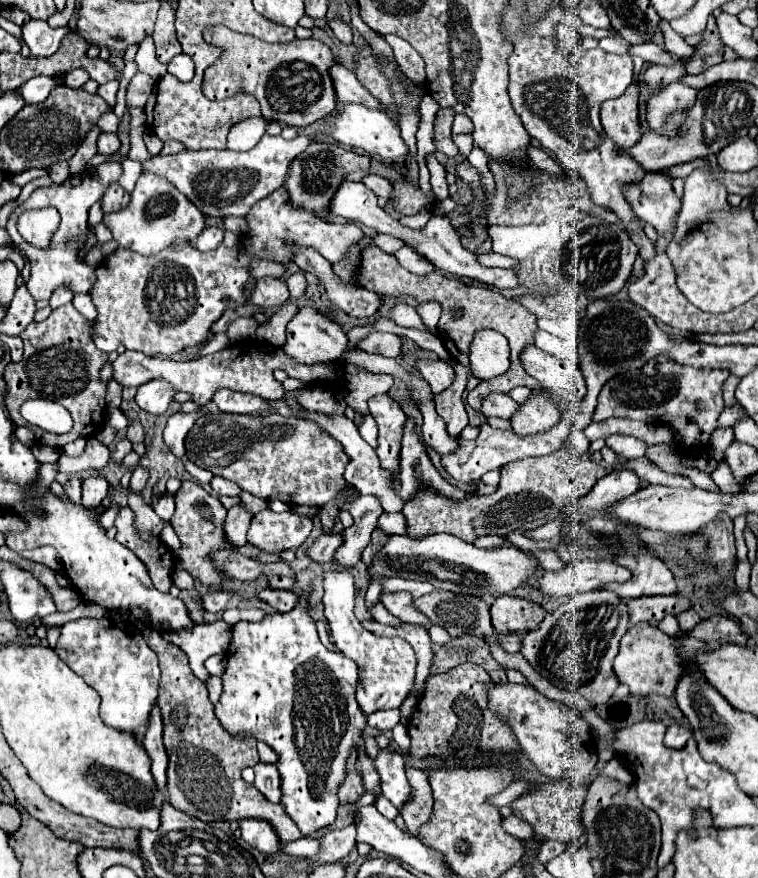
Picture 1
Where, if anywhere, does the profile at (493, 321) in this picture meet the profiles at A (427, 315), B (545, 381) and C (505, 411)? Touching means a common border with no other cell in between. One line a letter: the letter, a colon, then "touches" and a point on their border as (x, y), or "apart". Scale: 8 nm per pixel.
A: touches (440, 316)
B: touches (525, 368)
C: touches (489, 394)

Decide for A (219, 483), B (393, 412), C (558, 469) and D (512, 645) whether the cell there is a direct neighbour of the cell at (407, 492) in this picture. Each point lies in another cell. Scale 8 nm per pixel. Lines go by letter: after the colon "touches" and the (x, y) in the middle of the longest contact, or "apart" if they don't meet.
A: apart
B: touches (400, 446)
C: touches (438, 490)
D: apart

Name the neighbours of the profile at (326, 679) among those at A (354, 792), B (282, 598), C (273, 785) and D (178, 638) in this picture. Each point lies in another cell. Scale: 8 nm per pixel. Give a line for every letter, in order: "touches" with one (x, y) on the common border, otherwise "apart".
A: touches (344, 778)
B: touches (290, 609)
C: touches (280, 782)
D: touches (230, 639)

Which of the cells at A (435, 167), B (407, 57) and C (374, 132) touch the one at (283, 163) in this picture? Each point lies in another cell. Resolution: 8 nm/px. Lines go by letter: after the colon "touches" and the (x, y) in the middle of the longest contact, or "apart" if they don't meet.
A: apart
B: apart
C: touches (331, 126)

